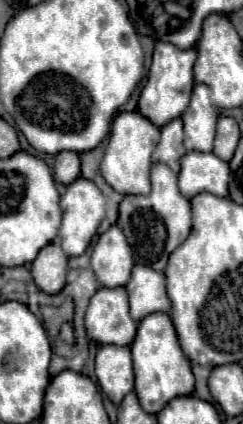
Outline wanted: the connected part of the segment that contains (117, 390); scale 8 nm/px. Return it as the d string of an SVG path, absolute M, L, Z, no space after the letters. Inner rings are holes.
M114 344L98 346L96 378L102 392L118 406L120 400L134 388L130 348Z

